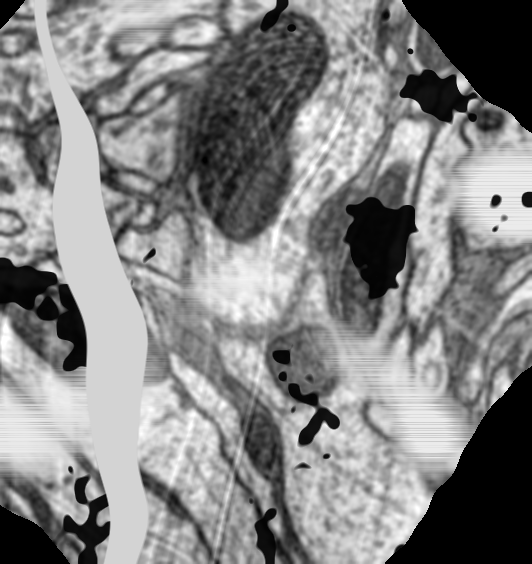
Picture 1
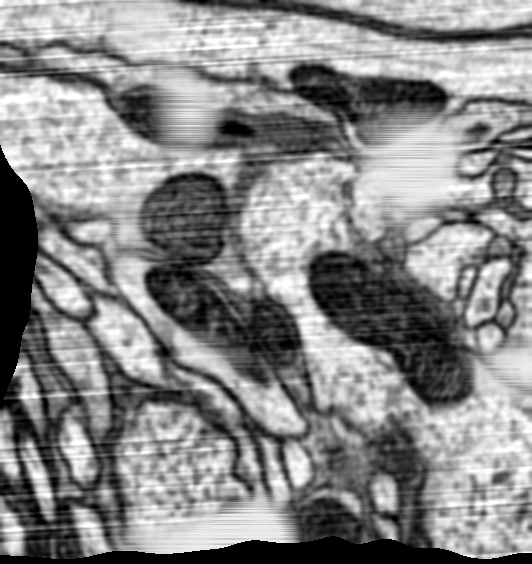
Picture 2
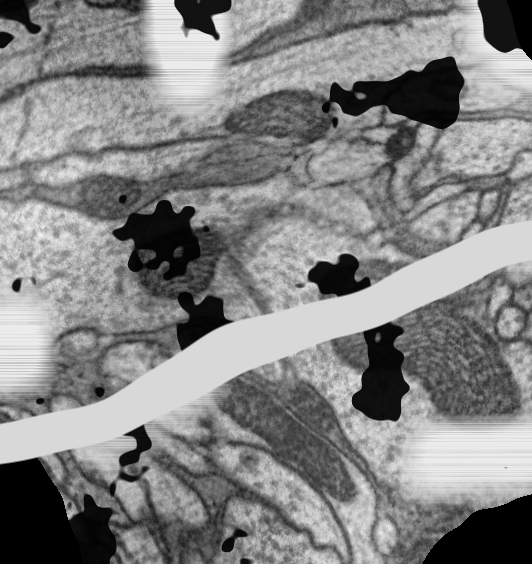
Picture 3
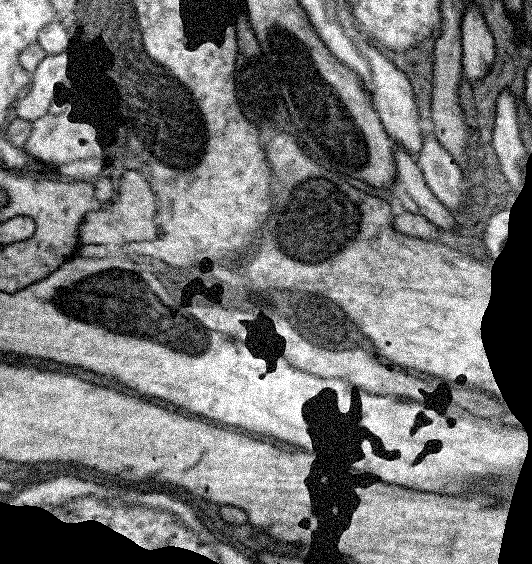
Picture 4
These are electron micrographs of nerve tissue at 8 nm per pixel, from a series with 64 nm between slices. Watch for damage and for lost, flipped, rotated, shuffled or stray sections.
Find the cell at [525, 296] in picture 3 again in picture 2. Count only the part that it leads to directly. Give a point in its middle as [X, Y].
[505, 317]

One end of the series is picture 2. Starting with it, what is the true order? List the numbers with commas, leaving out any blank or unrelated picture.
2, 4, 1, 3

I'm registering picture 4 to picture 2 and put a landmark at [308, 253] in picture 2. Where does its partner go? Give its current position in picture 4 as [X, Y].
[205, 174]

